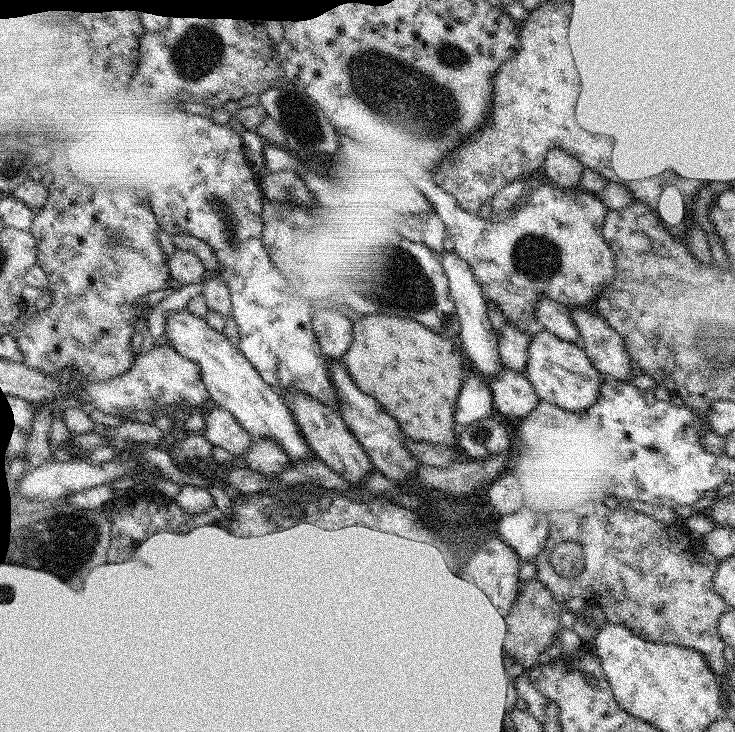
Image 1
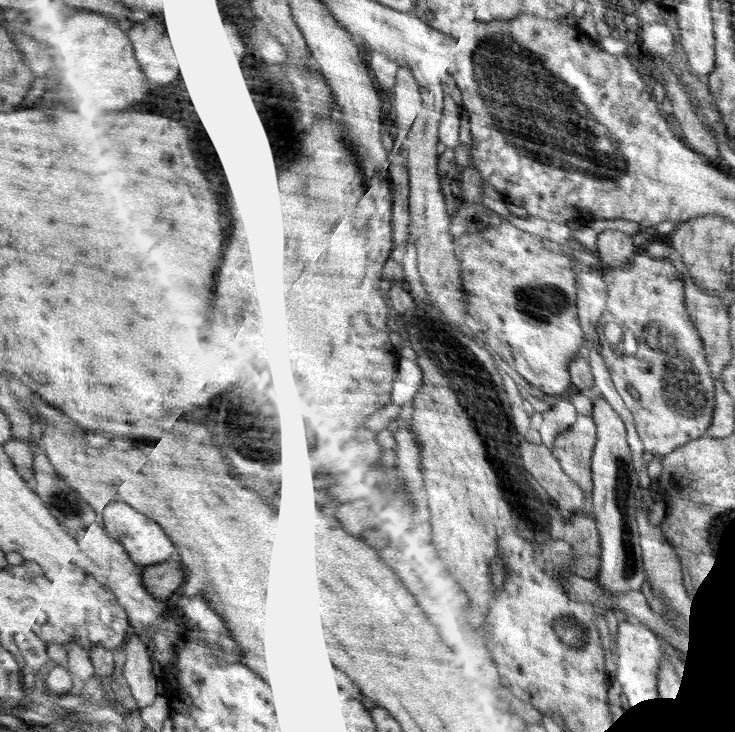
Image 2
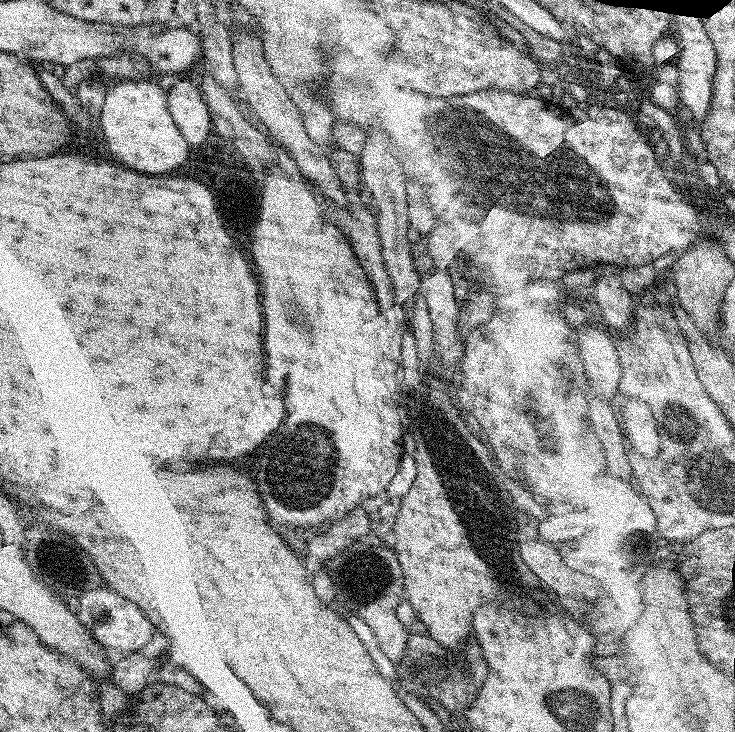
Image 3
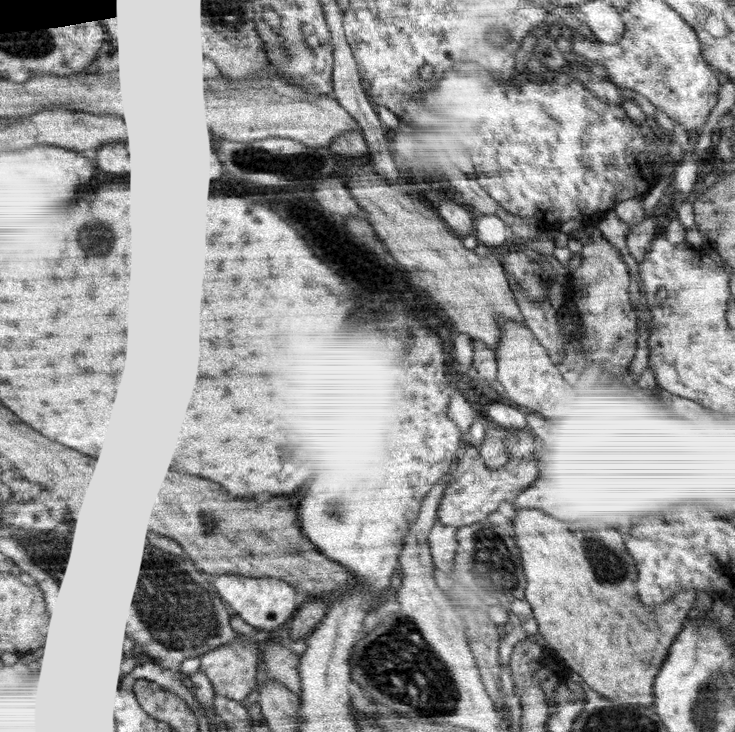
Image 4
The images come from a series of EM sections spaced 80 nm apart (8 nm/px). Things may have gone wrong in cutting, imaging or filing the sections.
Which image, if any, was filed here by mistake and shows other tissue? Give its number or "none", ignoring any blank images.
1

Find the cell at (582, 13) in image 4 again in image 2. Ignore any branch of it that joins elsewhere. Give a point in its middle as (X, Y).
(654, 38)

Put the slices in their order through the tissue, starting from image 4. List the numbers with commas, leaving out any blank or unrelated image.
4, 2, 3

